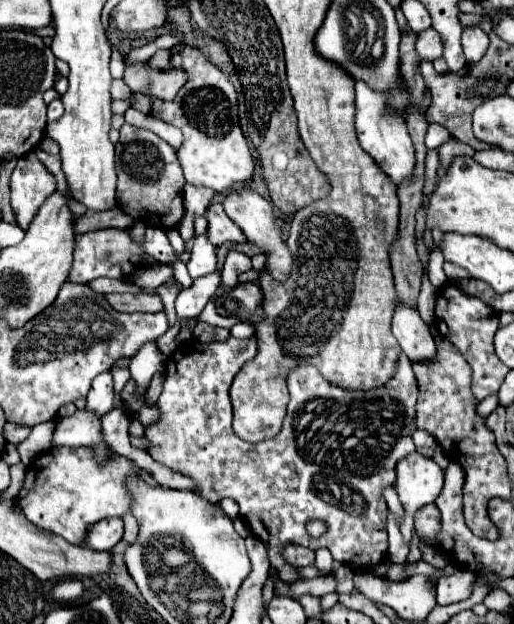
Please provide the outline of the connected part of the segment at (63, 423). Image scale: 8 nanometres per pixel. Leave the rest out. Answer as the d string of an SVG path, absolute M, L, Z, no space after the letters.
M81 409L69 417L61 417L53 435L53 445L61 447L93 447L97 459L107 459L109 447L99 437L99 417Z

